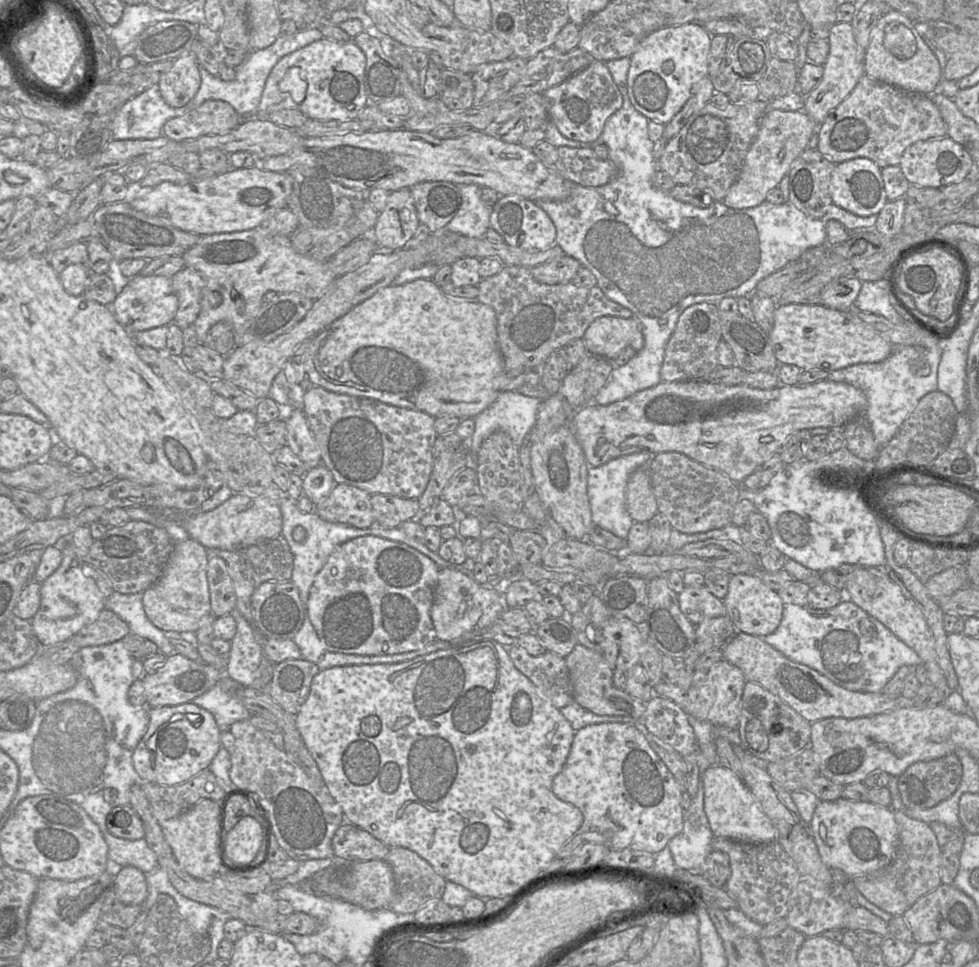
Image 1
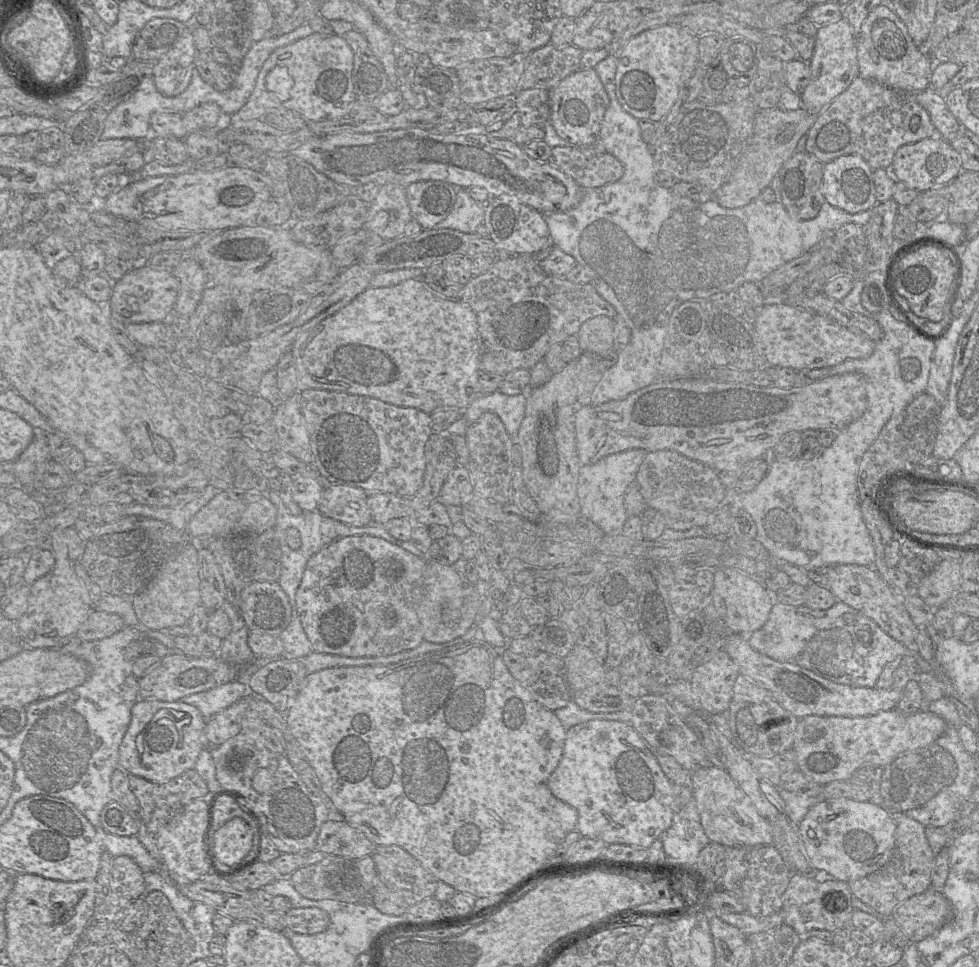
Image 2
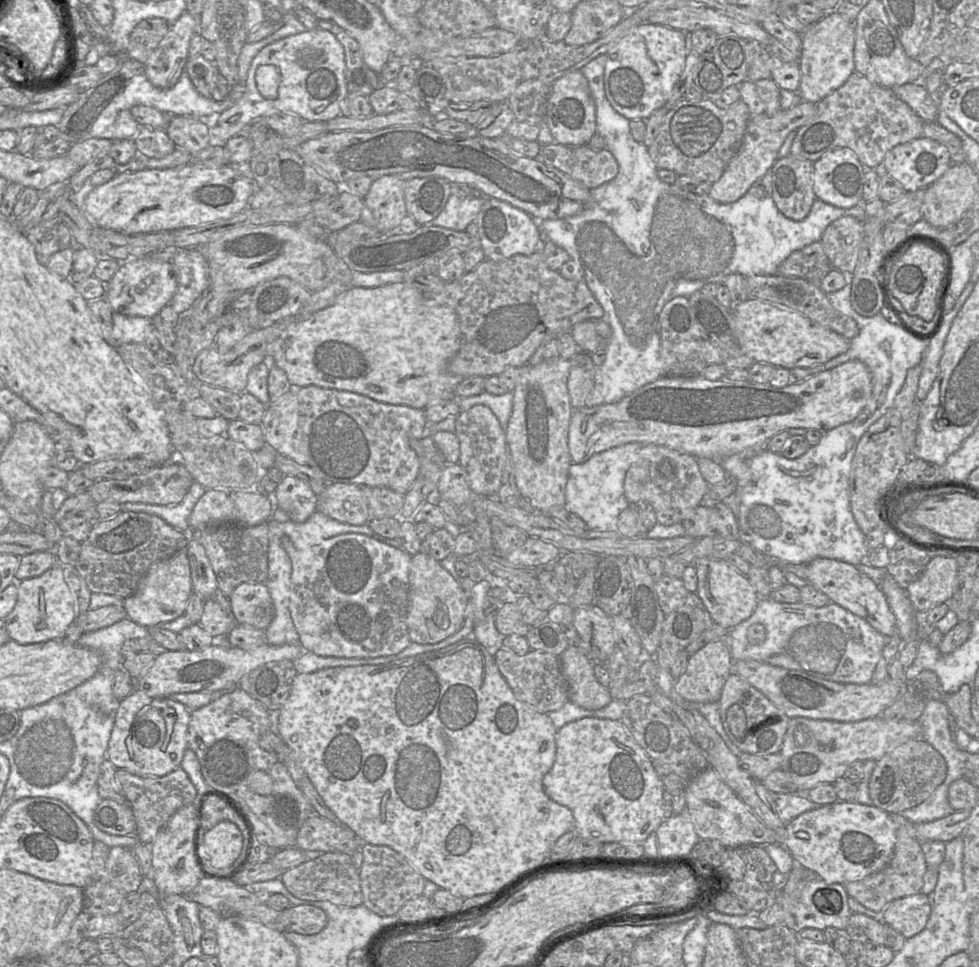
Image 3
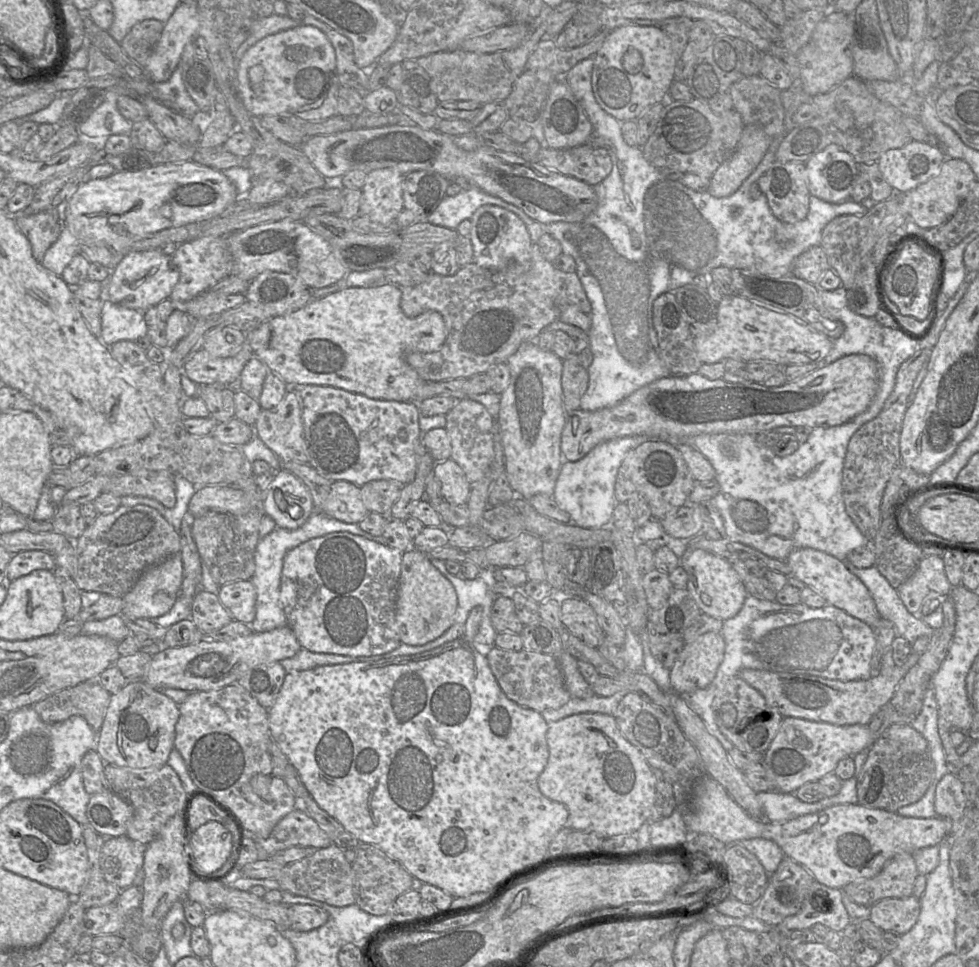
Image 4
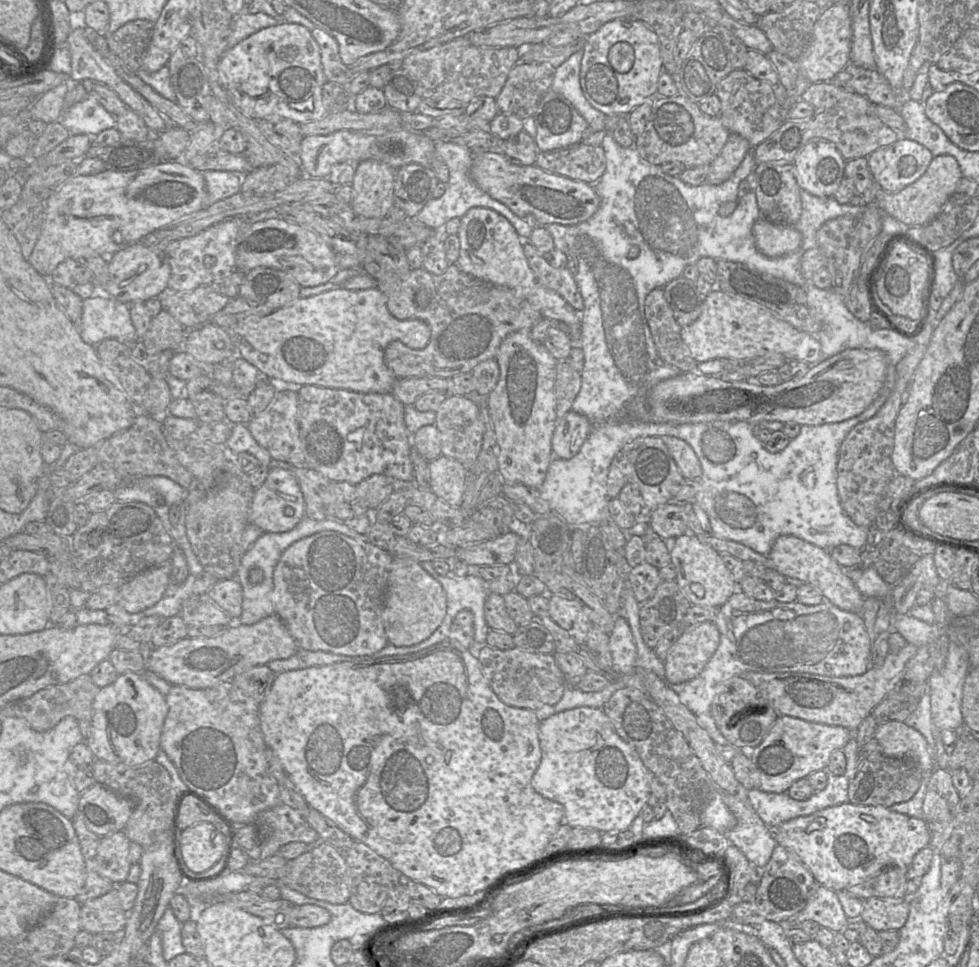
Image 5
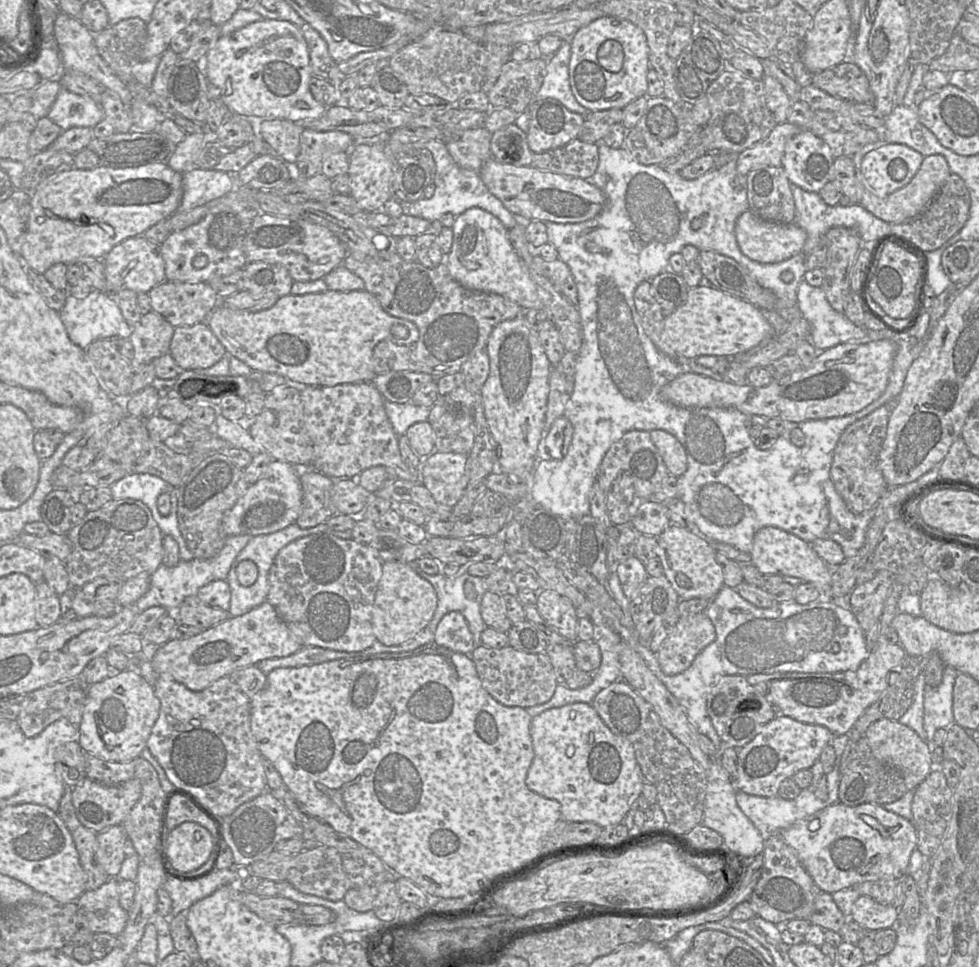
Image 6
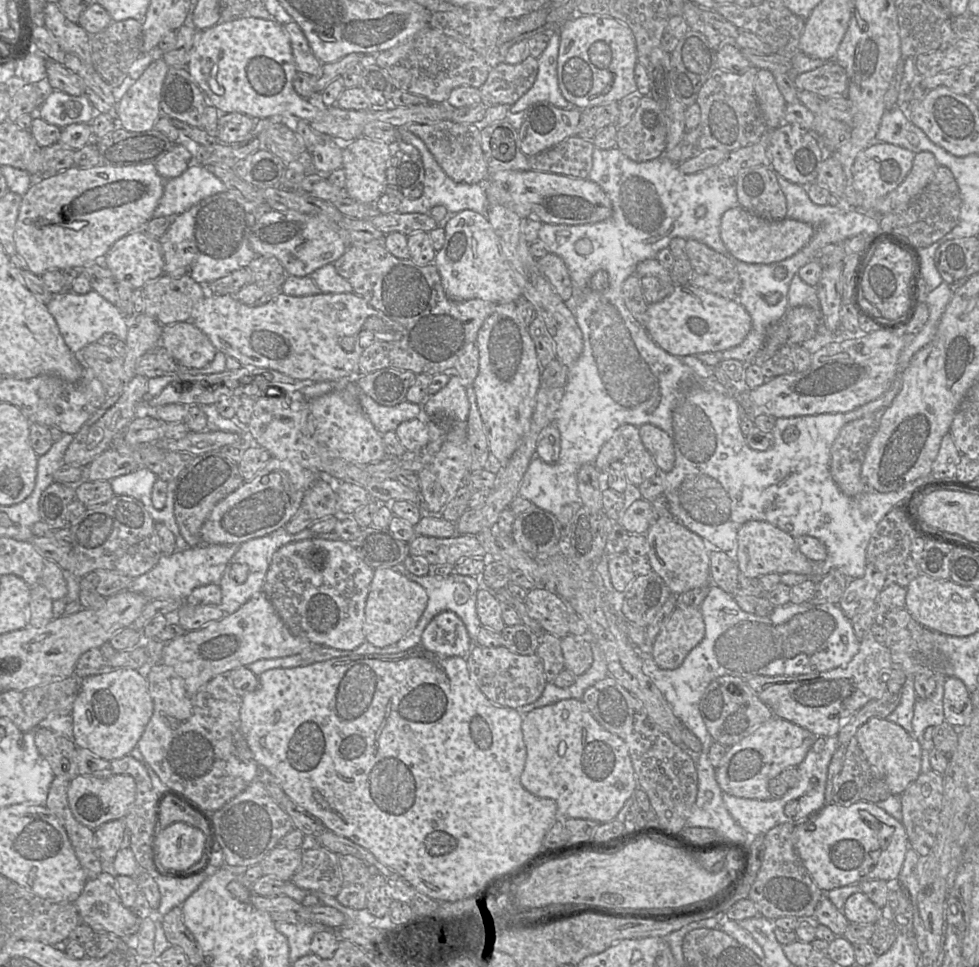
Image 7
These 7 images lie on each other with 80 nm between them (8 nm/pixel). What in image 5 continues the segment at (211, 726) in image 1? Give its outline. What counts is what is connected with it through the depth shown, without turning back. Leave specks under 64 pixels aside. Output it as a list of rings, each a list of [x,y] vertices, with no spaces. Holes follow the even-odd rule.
[[[142,674],[119,675],[114,683],[100,689],[92,705],[92,720],[85,743],[95,758],[112,764],[137,766],[155,760],[168,713],[165,696]]]

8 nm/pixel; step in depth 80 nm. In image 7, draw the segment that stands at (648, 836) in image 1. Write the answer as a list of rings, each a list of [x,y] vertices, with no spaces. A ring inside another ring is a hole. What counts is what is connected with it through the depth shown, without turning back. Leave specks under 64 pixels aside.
[[[564,699],[553,704],[536,708],[522,718],[522,732],[526,746],[526,762],[521,774],[522,786],[535,796],[552,799],[558,809],[558,819],[579,818],[594,820],[605,823],[616,819],[625,802],[633,795],[637,788],[636,774],[634,772],[631,758],[626,743],[617,735],[606,730],[591,714],[587,706],[579,699]]]

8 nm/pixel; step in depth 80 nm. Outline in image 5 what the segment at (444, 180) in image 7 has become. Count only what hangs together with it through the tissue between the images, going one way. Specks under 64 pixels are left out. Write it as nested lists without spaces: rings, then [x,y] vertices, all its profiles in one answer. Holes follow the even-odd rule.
[[[434,141],[434,146],[436,157],[444,162],[448,168],[449,180],[446,183],[444,194],[439,198],[429,200],[417,214],[415,220],[434,230],[443,227],[452,218],[461,218],[473,207],[485,207],[504,216],[514,226],[522,239],[529,238],[534,226],[514,214],[506,205],[492,198],[471,178],[470,169],[473,161],[473,151],[471,149],[460,144],[444,141]]]

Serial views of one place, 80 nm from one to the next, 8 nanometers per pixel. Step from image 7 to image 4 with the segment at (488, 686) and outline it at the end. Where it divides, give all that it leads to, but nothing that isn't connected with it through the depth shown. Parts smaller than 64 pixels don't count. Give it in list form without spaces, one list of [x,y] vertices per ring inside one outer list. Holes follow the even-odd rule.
[[[490,647],[486,653],[489,666],[500,688],[515,703],[542,713],[558,709],[571,698],[566,688],[558,657],[535,651],[511,651]]]

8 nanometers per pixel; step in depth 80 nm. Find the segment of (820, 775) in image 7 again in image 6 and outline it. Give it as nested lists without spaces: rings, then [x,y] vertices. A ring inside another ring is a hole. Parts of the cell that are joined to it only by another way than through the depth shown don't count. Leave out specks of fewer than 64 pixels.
[[[848,734],[834,736],[830,743],[836,753],[834,769],[826,772],[819,760],[815,762],[809,769],[813,775],[812,784],[808,788],[803,789],[795,799],[787,800],[779,796],[761,797],[737,791],[737,805],[758,829],[764,840],[775,833],[784,831],[796,822],[806,819],[824,808],[839,802],[838,793],[842,773],[839,773],[838,762],[848,742]]]

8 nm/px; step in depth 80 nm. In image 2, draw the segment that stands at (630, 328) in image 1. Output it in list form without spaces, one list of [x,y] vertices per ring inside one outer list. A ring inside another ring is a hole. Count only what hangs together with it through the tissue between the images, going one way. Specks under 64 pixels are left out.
[[[607,316],[585,321],[576,334],[583,352],[603,353],[614,346],[614,322]]]

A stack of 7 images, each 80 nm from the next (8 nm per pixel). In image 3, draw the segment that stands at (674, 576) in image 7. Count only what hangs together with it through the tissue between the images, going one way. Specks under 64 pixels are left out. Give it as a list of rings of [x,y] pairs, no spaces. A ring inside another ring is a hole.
[[[700,559],[692,565],[697,571],[696,594],[715,623],[726,628],[732,628],[753,614],[760,598],[752,587],[748,575],[743,575],[725,560]]]

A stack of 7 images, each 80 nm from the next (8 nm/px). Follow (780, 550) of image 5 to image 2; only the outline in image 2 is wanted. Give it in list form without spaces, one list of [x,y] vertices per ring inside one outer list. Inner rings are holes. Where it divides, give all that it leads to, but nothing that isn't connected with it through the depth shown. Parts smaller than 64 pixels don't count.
[[[852,564],[832,565],[827,571],[825,587],[835,595],[838,601],[862,612],[896,641],[902,644],[914,642],[916,626],[905,607],[903,598],[893,591],[876,569]]]

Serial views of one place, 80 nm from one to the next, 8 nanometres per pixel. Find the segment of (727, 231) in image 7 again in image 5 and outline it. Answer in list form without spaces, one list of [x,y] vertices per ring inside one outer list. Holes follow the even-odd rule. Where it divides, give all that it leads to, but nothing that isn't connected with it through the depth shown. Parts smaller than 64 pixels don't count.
[[[765,218],[755,222],[753,236],[758,250],[770,258],[795,252],[802,243],[802,235],[793,225],[778,224]]]

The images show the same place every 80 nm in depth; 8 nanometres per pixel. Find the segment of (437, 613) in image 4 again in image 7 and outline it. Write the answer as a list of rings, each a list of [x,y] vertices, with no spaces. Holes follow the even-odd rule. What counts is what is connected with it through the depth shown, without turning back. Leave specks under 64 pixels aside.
[[[393,568],[374,569],[365,604],[365,642],[386,647],[405,637],[418,623],[428,601],[426,590]]]

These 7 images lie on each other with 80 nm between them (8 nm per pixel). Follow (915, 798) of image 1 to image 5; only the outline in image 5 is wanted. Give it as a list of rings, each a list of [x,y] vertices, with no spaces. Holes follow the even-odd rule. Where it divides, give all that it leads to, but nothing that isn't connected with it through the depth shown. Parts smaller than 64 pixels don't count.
[[[875,738],[865,743],[858,753],[858,765],[849,780],[848,802],[858,806],[890,806],[910,800],[918,791],[922,772],[911,759],[885,755]]]

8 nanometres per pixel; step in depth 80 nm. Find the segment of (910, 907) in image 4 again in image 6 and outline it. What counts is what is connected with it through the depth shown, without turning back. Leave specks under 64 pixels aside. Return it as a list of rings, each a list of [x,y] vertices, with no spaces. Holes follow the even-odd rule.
[[[860,895],[853,904],[848,920],[853,920],[874,933],[894,928],[898,923],[898,910],[892,904],[881,904],[869,896]]]

